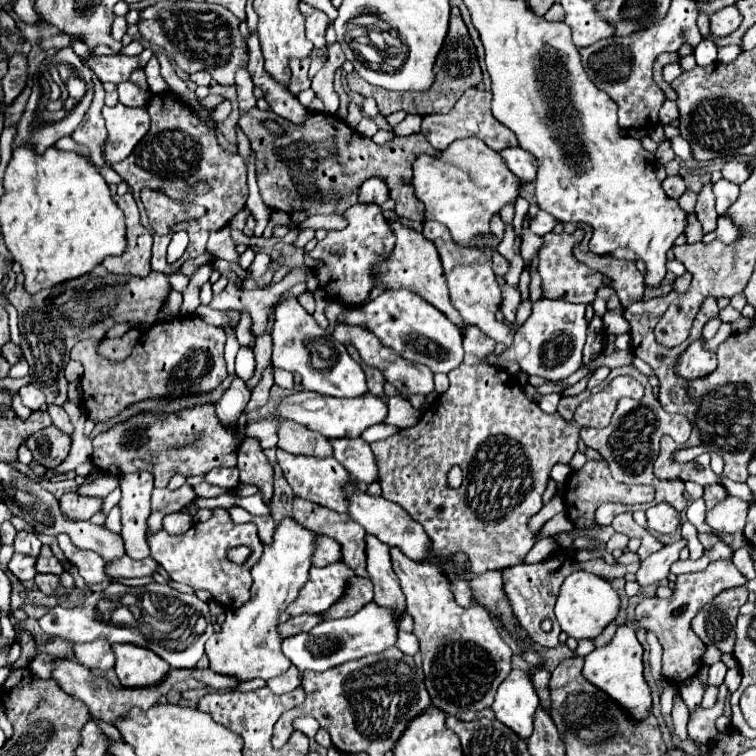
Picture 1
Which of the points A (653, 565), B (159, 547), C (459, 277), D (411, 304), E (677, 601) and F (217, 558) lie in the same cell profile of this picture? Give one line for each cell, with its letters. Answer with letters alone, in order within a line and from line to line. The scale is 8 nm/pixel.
A
B F
C
D
E

